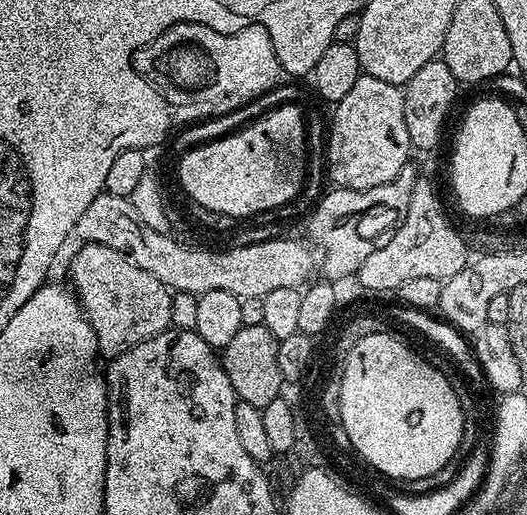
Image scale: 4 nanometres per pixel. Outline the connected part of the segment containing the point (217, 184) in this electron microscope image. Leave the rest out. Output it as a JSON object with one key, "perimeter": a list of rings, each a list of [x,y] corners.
{"perimeter":[[[296,104],[279,105],[270,109],[258,121],[248,125],[207,145],[199,145],[182,152],[177,173],[181,176],[181,185],[193,201],[198,201],[200,208],[222,213],[236,219],[251,219],[256,213],[267,213],[287,205],[294,196],[300,194],[307,172],[307,152],[305,153],[305,117],[297,110]]]}

